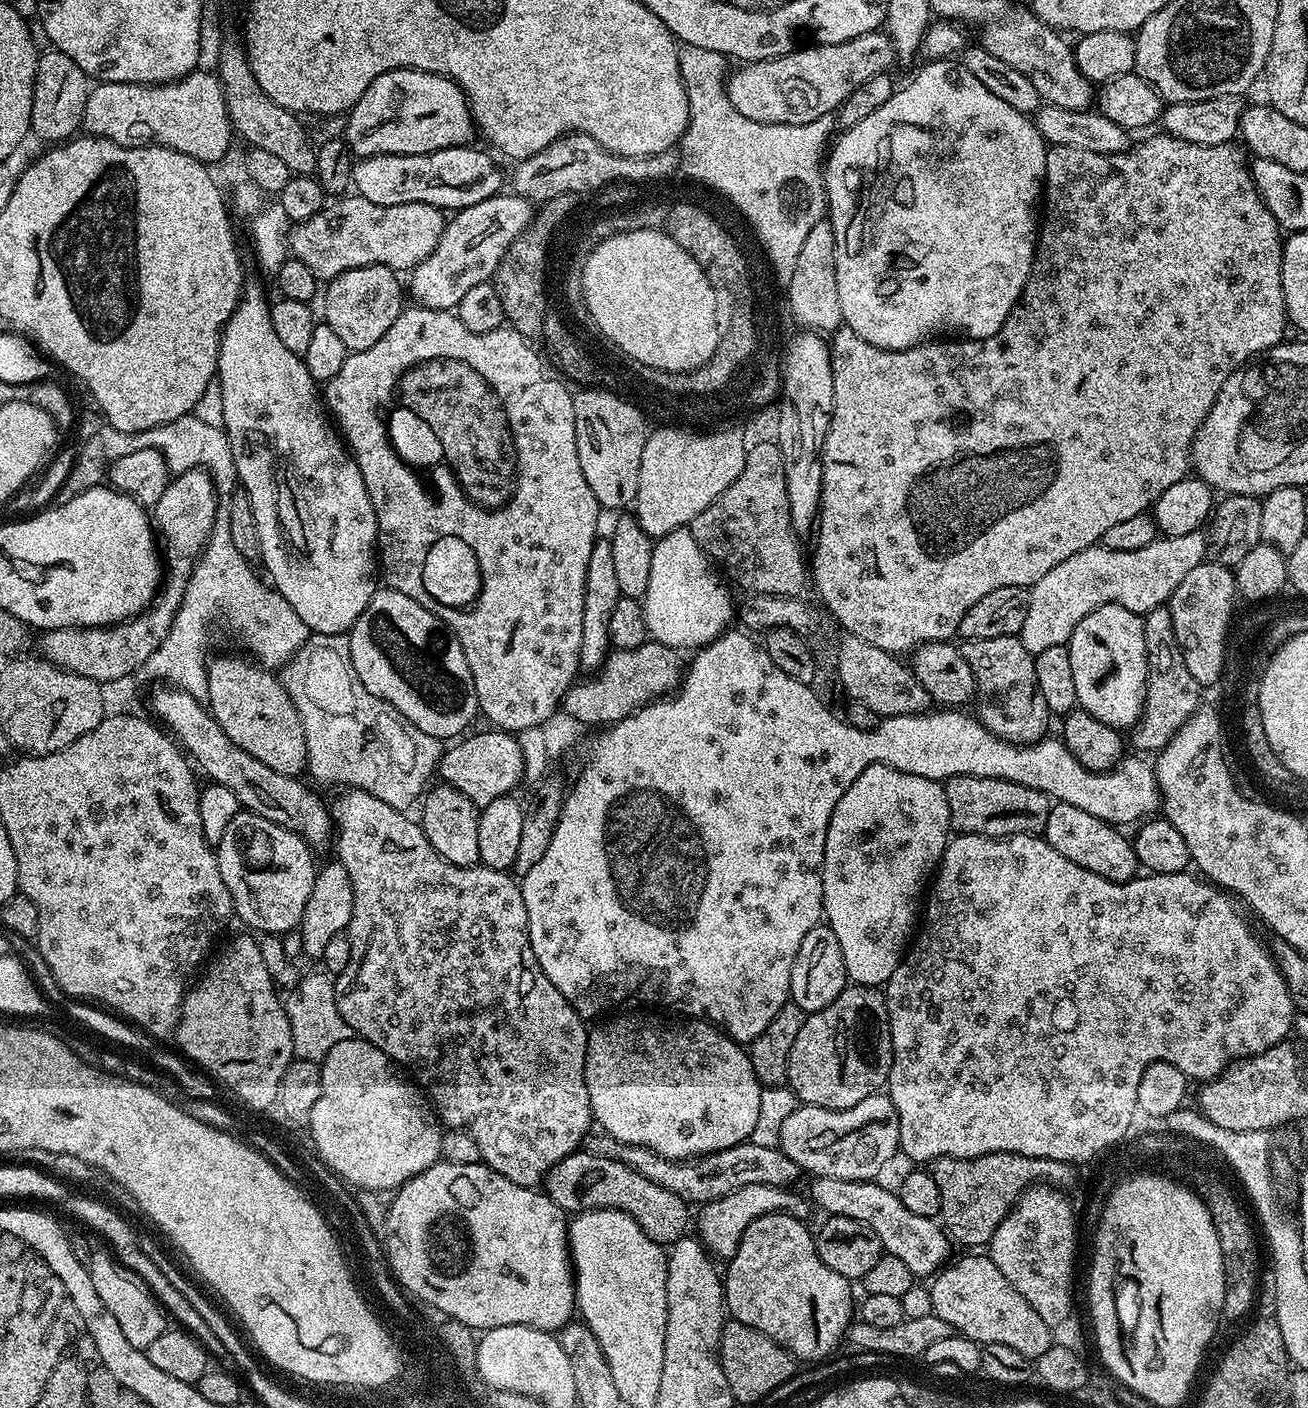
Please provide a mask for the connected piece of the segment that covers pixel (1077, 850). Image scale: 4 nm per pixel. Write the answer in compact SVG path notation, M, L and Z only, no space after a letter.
M1059 802L1053 803L1050 818L1042 833L1062 858L1070 858L1070 862L1078 862L1082 870L1090 870L1094 874L1102 874L1102 878L1110 878L1110 882L1135 880L1141 871L1136 851L1129 837L1124 837L1115 824L1102 822L1102 818L1094 818L1094 814L1086 814L1086 810L1078 810L1078 806L1070 806Z

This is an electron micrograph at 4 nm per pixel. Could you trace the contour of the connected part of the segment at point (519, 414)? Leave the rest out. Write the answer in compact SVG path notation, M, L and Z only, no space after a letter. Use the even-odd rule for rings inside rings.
M411 307L401 311L394 326L390 326L390 330L386 330L370 350L353 352L346 362L342 362L342 370L323 385L322 399L334 420L336 415L335 423L362 470L374 506L378 568L383 583L406 594L406 598L414 598L418 606L426 606L430 614L437 616L455 634L474 678L479 715L485 716L493 729L519 734L547 725L547 720L563 705L565 694L581 671L586 568L590 566L590 552L598 539L596 531L600 528L602 509L582 474L582 465L578 463L573 393L568 392L569 385L554 374L545 357L537 349L537 353L532 349L530 341L510 326L489 332L471 332L451 311Z

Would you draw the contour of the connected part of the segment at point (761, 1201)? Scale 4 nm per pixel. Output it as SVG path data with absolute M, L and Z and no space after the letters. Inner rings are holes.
M755 1184L754 1186L742 1186L722 1198L712 1200L699 1209L700 1217L695 1217L694 1228L698 1233L698 1239L713 1257L721 1256L724 1262L731 1260L742 1242L742 1234L754 1218L764 1216L768 1212L789 1212L794 1218L807 1221L808 1215L814 1212L813 1205L807 1195L799 1196L787 1187L779 1188L769 1184Z

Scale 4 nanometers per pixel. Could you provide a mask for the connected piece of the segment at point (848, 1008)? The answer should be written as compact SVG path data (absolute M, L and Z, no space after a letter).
M849 983L842 994L826 1006L826 1010L805 1015L802 1030L798 1030L798 1038L794 1038L794 1046L790 1050L787 1087L792 1089L801 1105L846 1110L850 1106L858 1106L862 1098L877 1095L887 1085L891 1069L892 1035L884 993L876 986Z

